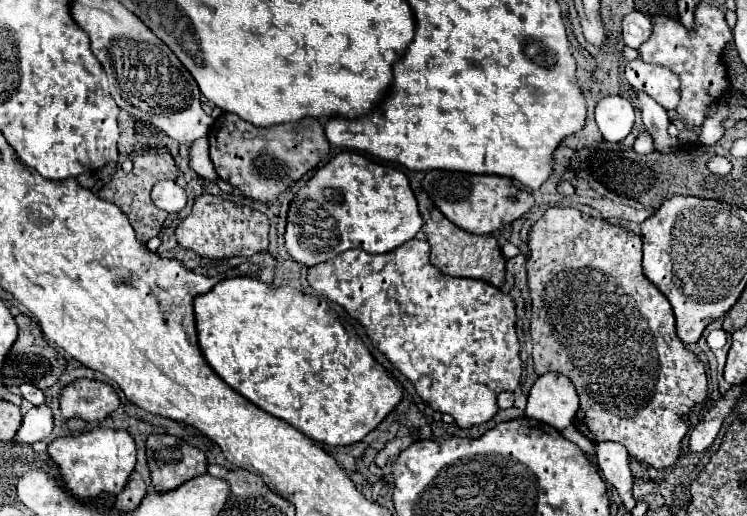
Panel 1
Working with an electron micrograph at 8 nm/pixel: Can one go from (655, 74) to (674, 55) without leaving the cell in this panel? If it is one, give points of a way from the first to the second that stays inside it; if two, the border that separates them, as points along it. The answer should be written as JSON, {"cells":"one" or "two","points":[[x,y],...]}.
{"cells":"two","points":[[639,57],[644,62],[649,62],[650,64],[667,66],[680,79],[681,98],[673,114]]}

